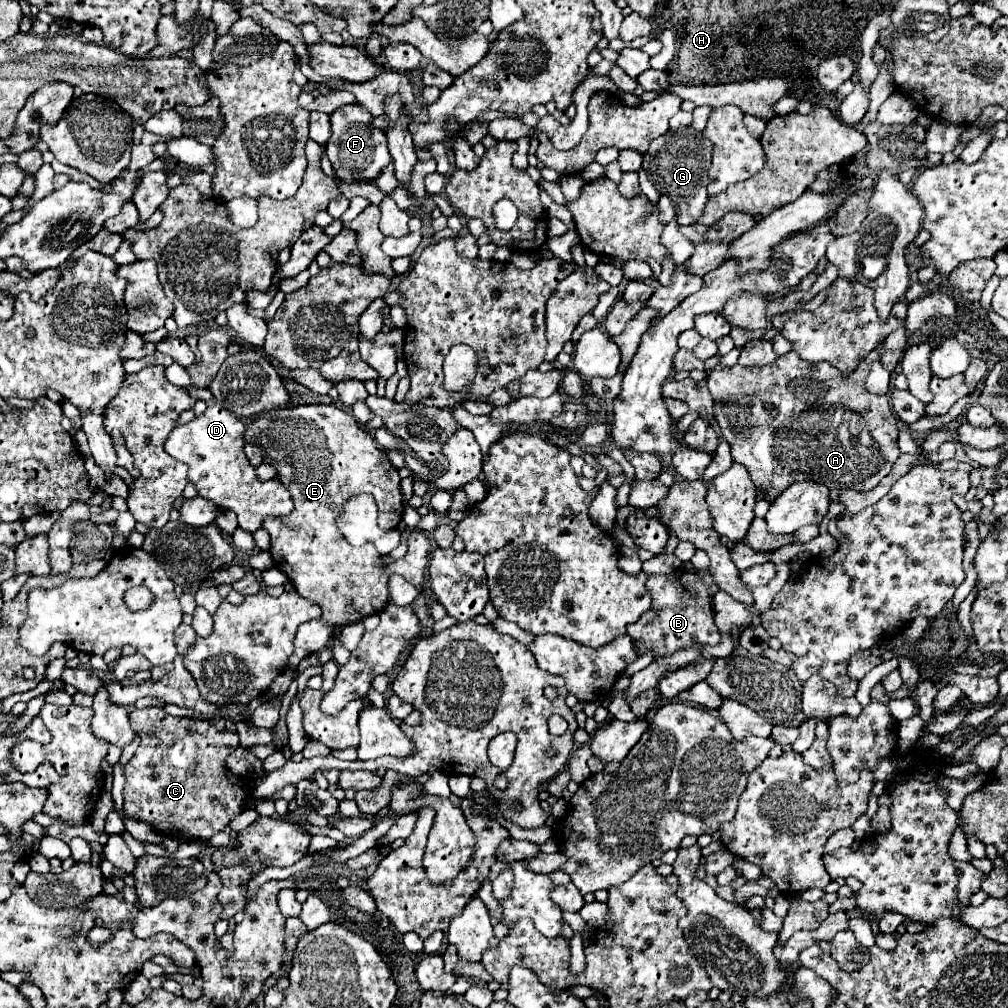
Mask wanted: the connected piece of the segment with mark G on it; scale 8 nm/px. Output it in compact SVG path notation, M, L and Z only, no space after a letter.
M691 126L681 130L669 130L659 140L651 142L649 152L643 156L643 168L649 174L649 180L657 184L661 192L665 192L669 198L673 198L677 212L679 212L679 224L693 226L697 224L697 218L703 214L703 206L707 204L707 170L711 164L711 142L707 142L701 132L693 130Z

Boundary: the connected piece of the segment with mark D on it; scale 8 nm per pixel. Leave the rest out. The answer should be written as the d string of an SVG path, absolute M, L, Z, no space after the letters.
M209 404L201 416L175 426L165 442L167 454L189 466L189 482L197 486L199 496L215 502L219 508L233 510L239 528L255 532L267 516L287 516L293 510L291 494L279 478L259 480L257 470L249 464L241 446L243 422L219 404Z

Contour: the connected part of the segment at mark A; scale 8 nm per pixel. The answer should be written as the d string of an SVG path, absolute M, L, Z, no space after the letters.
M901 326L899 330L891 332L879 348L871 350L867 358L861 358L859 366L851 374L839 374L839 370L835 370L835 366L829 362L811 366L793 350L767 366L747 368L735 364L727 368L717 364L713 368L711 376L707 378L707 386L715 402L713 410L721 436L729 442L733 460L749 470L753 484L767 502L773 502L795 480L813 480L825 484L827 488L861 492L875 488L891 472L901 454L897 448L897 420L889 406L889 394L871 394L863 386L863 378L867 378L871 362L883 362L883 366L893 372L897 362L903 358L905 346L905 326Z

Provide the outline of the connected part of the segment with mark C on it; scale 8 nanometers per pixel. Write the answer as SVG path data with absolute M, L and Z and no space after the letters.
M151 706L143 710L133 710L129 714L131 726L135 732L141 734L141 744L135 756L125 766L125 804L123 812L137 820L147 822L153 830L165 836L175 836L177 840L209 840L213 834L221 832L231 818L241 814L247 798L251 796L251 788L255 784L255 776L239 776L233 774L225 760L239 748L239 736L235 730L217 730L207 720L193 720L193 718L173 718L165 716L163 708Z

